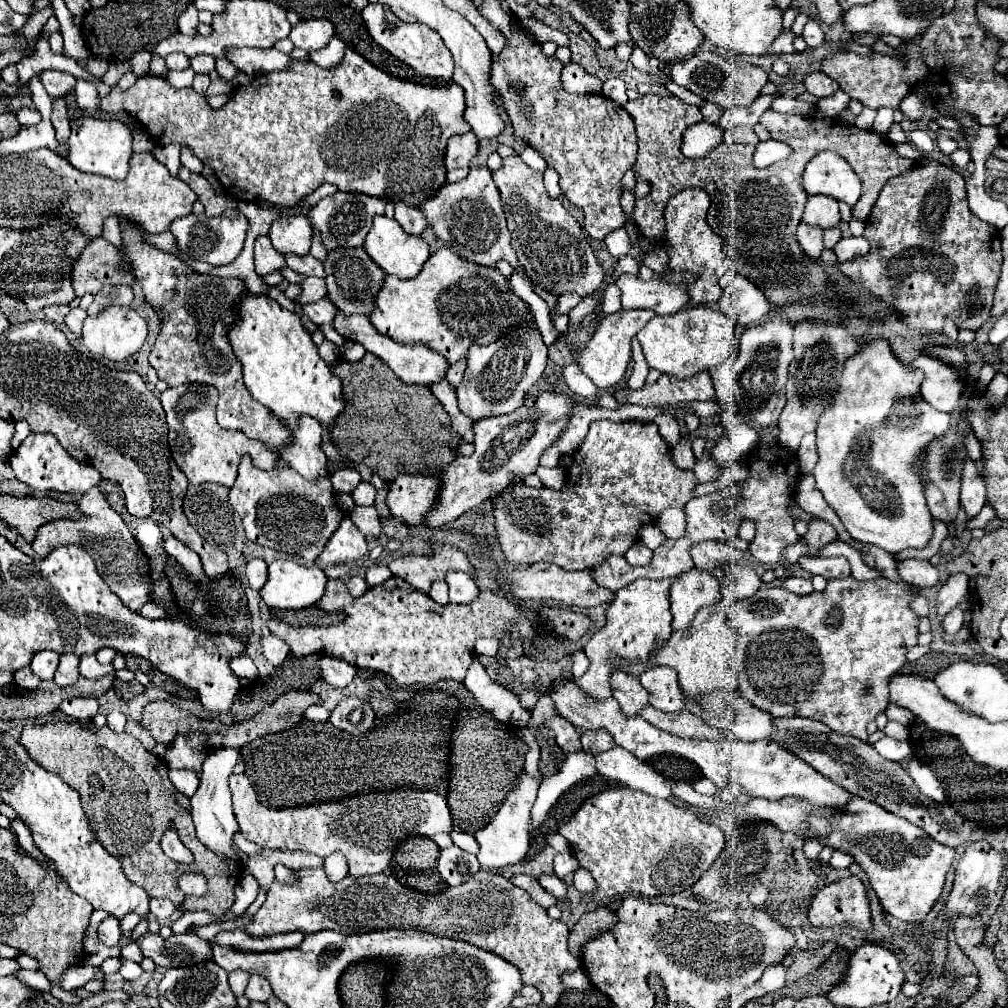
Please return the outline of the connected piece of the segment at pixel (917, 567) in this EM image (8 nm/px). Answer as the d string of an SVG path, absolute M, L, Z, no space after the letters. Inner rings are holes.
M905 559L897 561L897 571L901 579L909 585L915 585L919 589L935 587L939 583L939 571L925 559Z

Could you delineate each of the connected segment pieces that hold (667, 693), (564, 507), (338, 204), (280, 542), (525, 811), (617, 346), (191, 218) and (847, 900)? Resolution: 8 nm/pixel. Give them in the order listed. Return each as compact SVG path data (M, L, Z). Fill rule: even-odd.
M649 667L639 675L641 685L649 691L649 705L659 711L683 711L683 695L679 695L679 683L671 667Z
M593 421L585 443L575 453L575 467L563 491L533 489L533 487L511 487L503 497L503 507L495 509L495 529L501 543L503 557L515 565L531 565L539 561L555 563L567 571L589 569L599 565L609 555L623 555L637 539L637 531L645 523L657 521L663 509L677 507L685 509L697 487L693 471L681 471L671 459L667 443L661 439L655 423L613 423Z
M337 191L331 197L319 201L309 211L309 223L315 231L319 231L325 251L333 251L337 247L361 247L367 231L371 229L371 221L375 215L383 215L385 203L383 199L371 199L369 195L355 195Z
M243 457L227 501L239 513L249 541L289 555L299 555L307 563L313 563L343 519L343 513L333 505L333 497L335 493L329 477L311 483L291 467L283 471L261 471L253 467L251 459Z
M525 769L519 773L517 785L507 793L505 801L501 803L495 817L489 821L487 827L475 831L475 839L479 839L481 851L477 855L481 867L485 869L499 869L507 865L515 865L521 861L521 851L527 853L529 843L529 823L531 823L531 807L537 797L537 789L541 785L541 773L539 777L527 773Z
M619 309L613 315L605 315L601 319L601 323L597 325L591 341L581 349L573 349L573 355L577 357L577 365L581 367L581 371L599 389L619 385L623 381L623 377L625 377L625 371L627 371L629 363L631 363L631 339L653 317L655 317L655 313L651 309L631 309L631 311Z
M227 209L217 217L207 217L203 215L187 215L187 217L179 217L171 223L169 233L177 239L177 249L181 253L185 253L191 259L197 261L205 261L209 265L227 265L231 263L239 251L243 249L243 241L249 229L249 221L243 217L243 213L239 209Z
M847 877L823 887L809 905L809 921L813 927L847 923L855 929L871 929L871 913L861 879Z

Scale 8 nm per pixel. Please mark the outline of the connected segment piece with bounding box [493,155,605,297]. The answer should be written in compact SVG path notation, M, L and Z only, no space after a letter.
M519 155L507 157L503 167L493 171L493 181L501 191L501 203L511 233L511 247L523 263L527 275L553 295L577 293L587 297L603 285L603 267L593 255L581 225L567 215L559 199L551 199L543 187L543 173L529 169Z

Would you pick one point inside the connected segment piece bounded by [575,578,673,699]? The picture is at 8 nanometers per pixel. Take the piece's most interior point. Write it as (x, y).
(640, 616)

